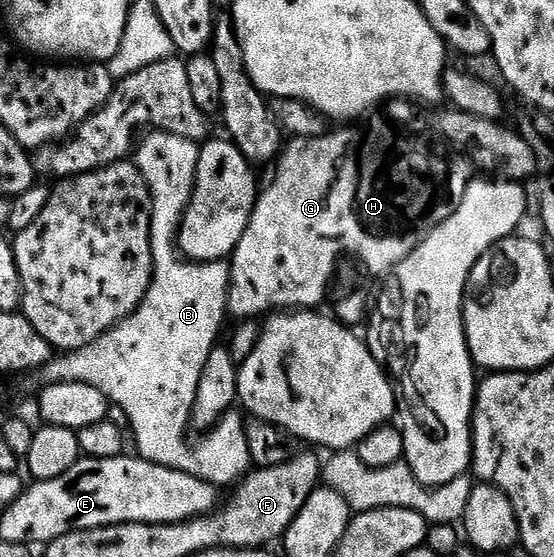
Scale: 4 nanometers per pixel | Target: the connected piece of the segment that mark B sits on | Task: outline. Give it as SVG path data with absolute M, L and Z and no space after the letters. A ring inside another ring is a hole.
M149 132L140 142L136 147L138 150L135 164L147 184L150 196L153 197L149 233L153 253L153 282L135 313L127 316L118 326L113 326L103 336L99 336L99 340L89 346L58 353L49 363L47 373L54 383L82 382L93 385L105 394L112 405L123 408L123 412L127 412L132 441L133 438L137 441L136 453L148 462L182 470L191 476L207 480L218 488L229 485L232 487L240 483L251 470L245 435L246 419L240 418L237 412L230 412L222 416L212 430L198 437L201 439L194 446L189 446L185 439L185 429L188 431L191 426L199 376L203 376L203 364L207 364L207 356L211 356L211 352L218 345L217 337L221 334L221 325L227 319L229 309L229 262L190 262L179 253L177 245L177 234L181 230L181 221L193 195L197 166L203 160L203 154L197 151L200 150L198 143L183 140L174 134Z

